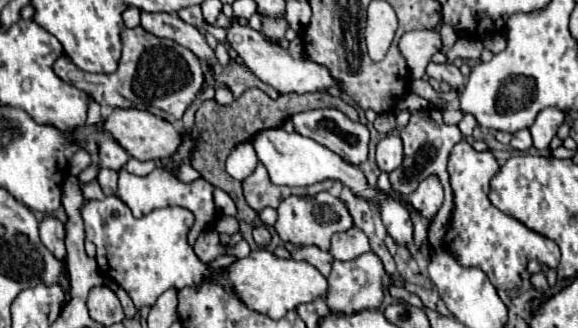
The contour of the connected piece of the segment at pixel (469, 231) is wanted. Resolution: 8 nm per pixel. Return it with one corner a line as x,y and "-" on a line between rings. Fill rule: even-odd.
464,139
454,145
448,159
448,175
454,191
454,213
444,243
448,251
458,257
460,265
482,269
496,289
510,289
520,285
520,273
526,269
526,263
530,259
538,259
548,267
556,267
560,249
548,237
530,231
514,217
492,207
492,203
488,201
488,189
490,179
496,171
498,163
490,151
478,153

